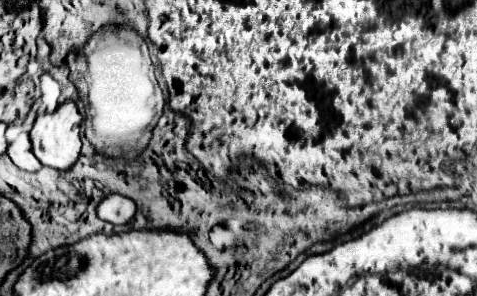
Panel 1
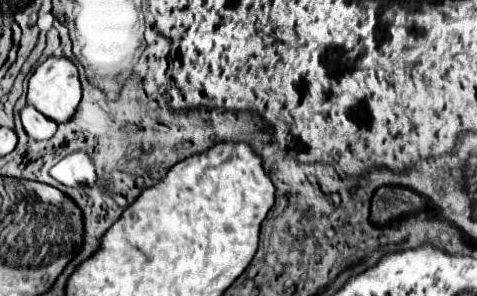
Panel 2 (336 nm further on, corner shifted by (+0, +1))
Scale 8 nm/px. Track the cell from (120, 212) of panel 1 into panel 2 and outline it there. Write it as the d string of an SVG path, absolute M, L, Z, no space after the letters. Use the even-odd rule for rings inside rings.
M75 152L65 156L61 162L57 162L49 174L69 188L81 188L81 186L95 186L97 174L91 158L85 152Z

